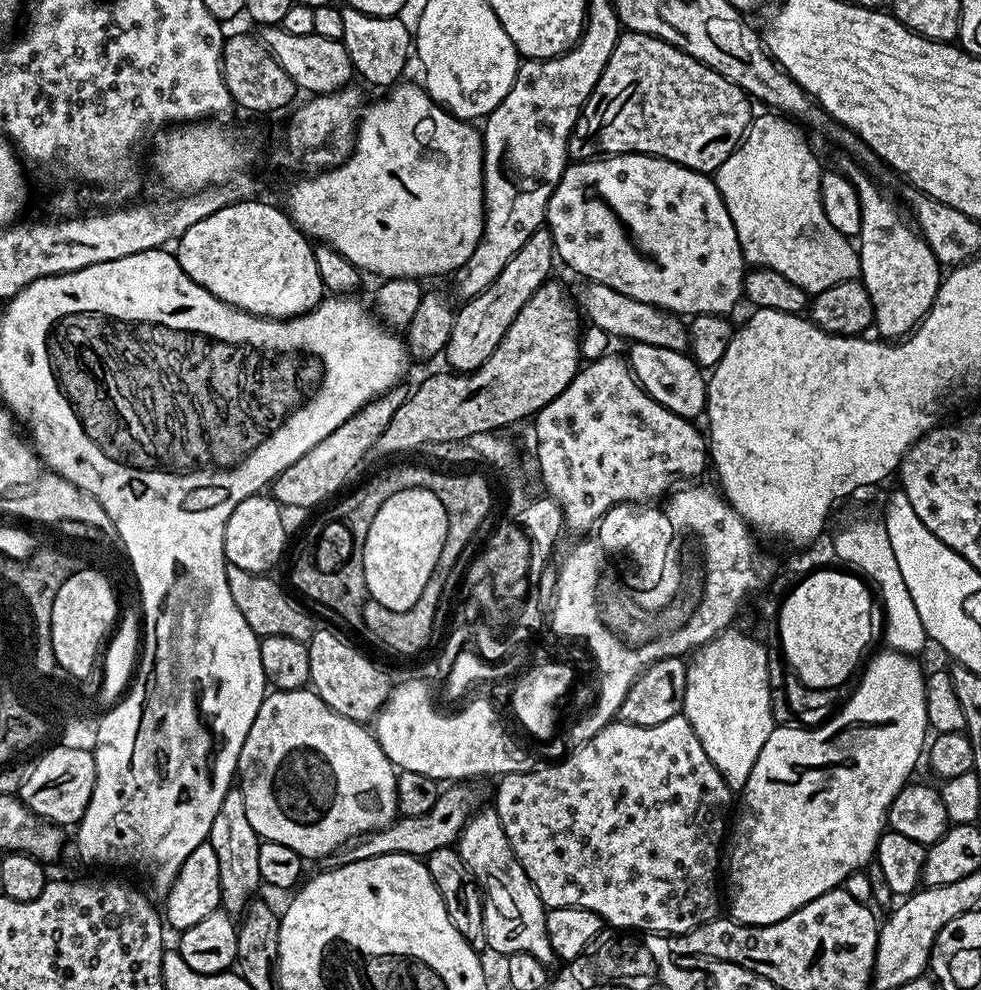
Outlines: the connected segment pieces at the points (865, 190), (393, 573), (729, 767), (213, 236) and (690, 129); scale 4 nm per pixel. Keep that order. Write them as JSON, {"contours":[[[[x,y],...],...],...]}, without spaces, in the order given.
{"contours":[[[[844,158],[838,168],[856,188],[860,203],[859,279],[864,281],[870,294],[875,335],[880,338],[907,338],[915,332],[916,325],[924,319],[938,294],[942,265],[910,223],[909,217],[905,213],[904,217],[896,209],[895,202],[868,177],[871,175],[865,169],[848,158]]],[[[411,488],[400,490],[390,498],[386,498],[386,502],[370,522],[366,542],[360,545],[360,574],[363,587],[365,584],[369,592],[367,595],[385,609],[395,610],[398,613],[414,606],[422,595],[428,578],[434,572],[442,545],[446,540],[446,527],[446,508],[432,491],[426,491],[425,488]]],[[[732,631],[721,632],[713,640],[691,653],[686,664],[682,714],[688,719],[690,726],[694,726],[694,734],[698,736],[699,742],[702,742],[702,750],[706,750],[706,758],[714,762],[718,774],[722,774],[728,787],[733,790],[742,790],[750,777],[754,762],[758,759],[758,752],[762,750],[776,723],[770,698],[769,649],[764,648],[744,632]]],[[[205,222],[190,226],[176,244],[176,257],[182,270],[192,281],[209,290],[220,301],[268,319],[288,319],[312,312],[324,299],[326,289],[314,260],[313,245],[294,246],[294,234],[274,238],[272,224],[256,222]]],[[[624,30],[621,31],[618,42],[610,54],[610,62],[606,66],[606,70],[602,70],[602,78],[598,78],[590,98],[584,103],[582,123],[579,125],[578,135],[571,141],[570,156],[573,161],[578,161],[590,160],[599,157],[601,154],[645,152],[647,156],[661,156],[670,162],[678,162],[682,166],[692,168],[696,172],[712,174],[715,173],[718,166],[722,166],[722,162],[726,162],[726,158],[730,158],[733,150],[739,148],[740,141],[744,139],[744,134],[748,131],[748,125],[752,123],[754,115],[752,107],[754,107],[754,104],[747,92],[740,89],[734,82],[722,78],[722,74],[718,74],[710,66],[698,62],[693,56],[678,50],[674,45],[666,43],[665,40],[659,40],[657,36]]]]}

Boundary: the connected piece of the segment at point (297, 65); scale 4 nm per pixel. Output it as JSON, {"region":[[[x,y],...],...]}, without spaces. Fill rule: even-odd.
{"region":[[[264,28],[262,43],[272,57],[290,74],[297,89],[304,94],[323,94],[337,92],[339,88],[347,88],[353,83],[354,71],[350,54],[342,40],[322,38],[317,32],[310,34],[290,34],[285,28]]]}

